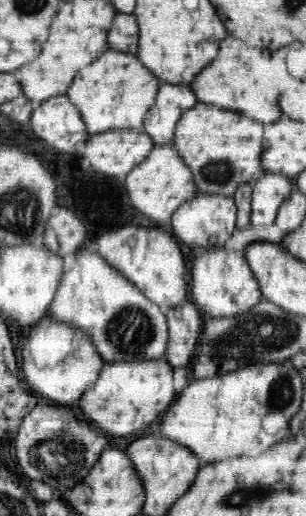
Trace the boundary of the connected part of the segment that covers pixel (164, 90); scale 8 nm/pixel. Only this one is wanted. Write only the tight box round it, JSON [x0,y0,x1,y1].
[143,83,197,145]

